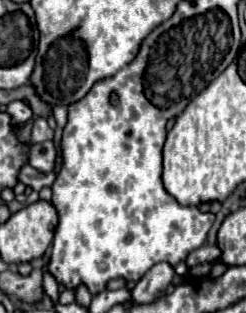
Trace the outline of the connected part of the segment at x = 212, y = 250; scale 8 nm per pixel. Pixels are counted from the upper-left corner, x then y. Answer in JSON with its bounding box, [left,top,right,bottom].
[187,245,221,267]

